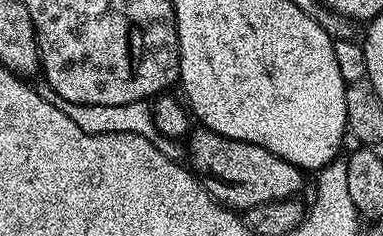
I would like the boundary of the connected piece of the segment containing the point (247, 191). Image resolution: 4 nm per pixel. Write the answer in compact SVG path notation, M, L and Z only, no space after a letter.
M198 129L189 136L189 166L204 180L217 203L244 213L249 207L301 196L304 172L260 145L236 141L215 131Z

